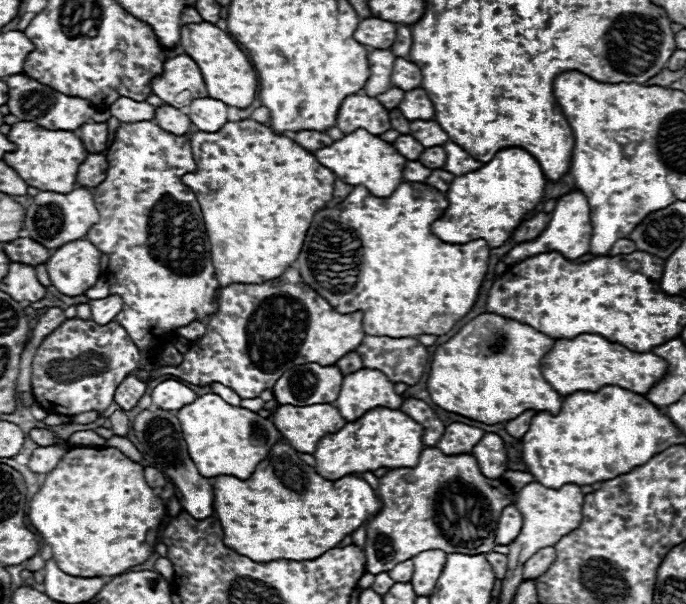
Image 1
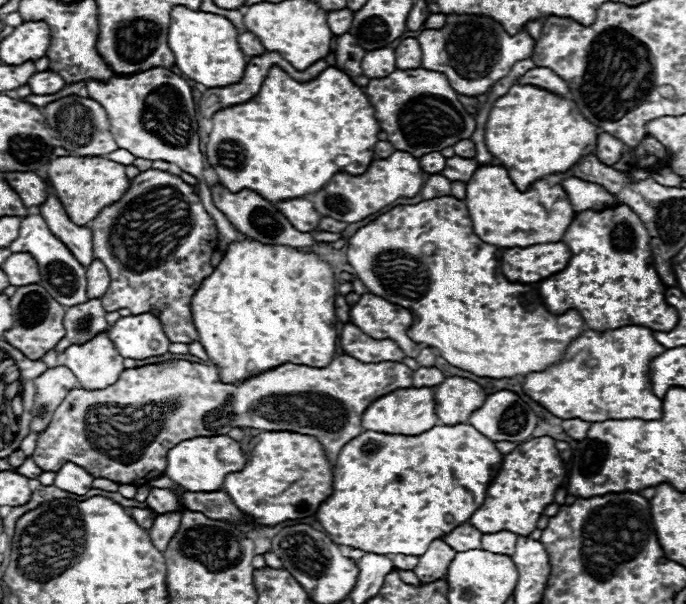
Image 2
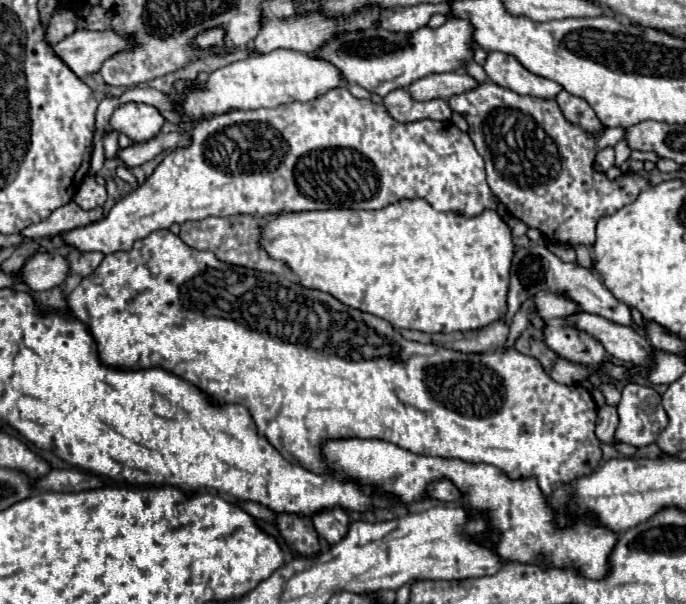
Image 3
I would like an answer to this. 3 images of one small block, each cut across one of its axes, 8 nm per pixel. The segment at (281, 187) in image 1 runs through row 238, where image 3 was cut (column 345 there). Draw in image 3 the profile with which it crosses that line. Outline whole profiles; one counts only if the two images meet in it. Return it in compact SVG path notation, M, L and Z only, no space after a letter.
M424 198L402 200L380 210L316 210L278 214L264 228L262 248L276 260L284 260L306 288L324 290L346 306L388 320L394 328L420 332L468 332L480 330L506 314L508 276L516 252L512 230L496 210L476 216L438 212Z

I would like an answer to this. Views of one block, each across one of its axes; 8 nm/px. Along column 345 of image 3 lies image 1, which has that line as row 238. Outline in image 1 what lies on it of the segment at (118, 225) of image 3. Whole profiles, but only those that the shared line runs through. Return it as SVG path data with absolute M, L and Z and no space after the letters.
M148 120L140 124L120 122L106 158L106 178L92 190L100 220L88 230L84 238L96 244L96 248L100 248L100 252L106 254L110 260L120 260L108 262L108 274L114 276L108 278L110 294L118 294L124 300L116 322L128 332L132 342L142 352L150 354L158 352L158 348L168 342L166 338L176 336L176 328L186 326L192 320L204 320L218 308L218 302L214 302L214 294L220 288L220 282L214 276L202 210L194 192L180 180L184 174L196 172L190 134L172 136L170 132L164 132L156 122Z

